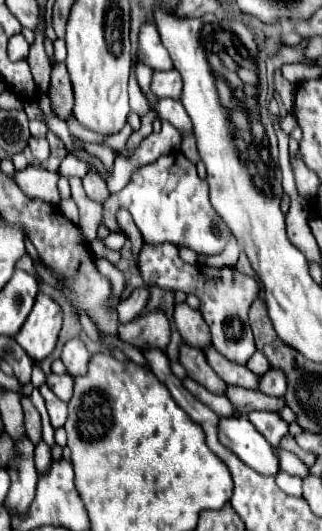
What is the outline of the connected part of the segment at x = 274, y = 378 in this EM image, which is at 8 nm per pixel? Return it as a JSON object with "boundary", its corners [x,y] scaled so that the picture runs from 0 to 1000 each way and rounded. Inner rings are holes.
{"boundary":[[[839,697],[826,701],[820,708],[807,708],[807,723],[801,723],[801,734],[832,742],[832,746],[851,746],[851,750],[876,750],[882,738],[888,738],[888,712],[870,697]]]}

